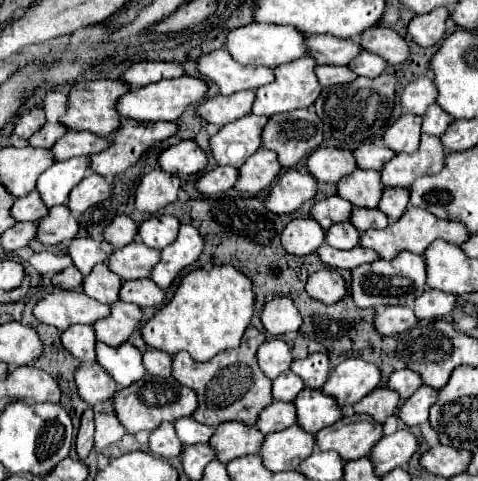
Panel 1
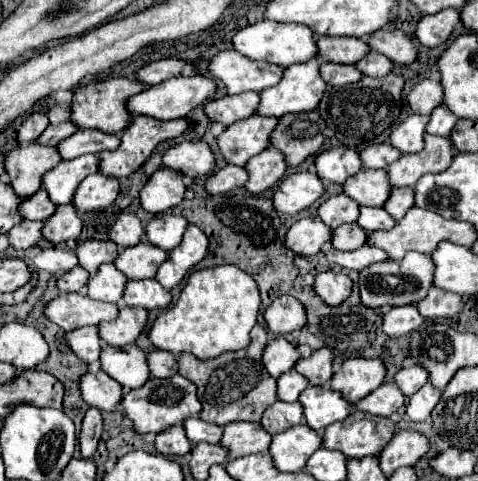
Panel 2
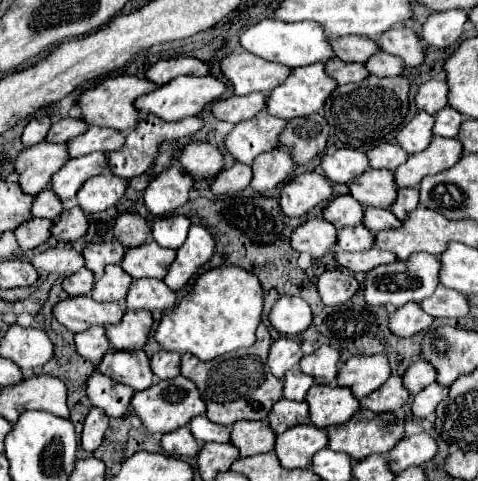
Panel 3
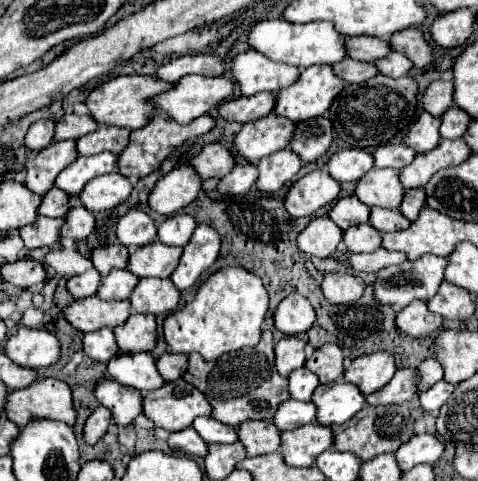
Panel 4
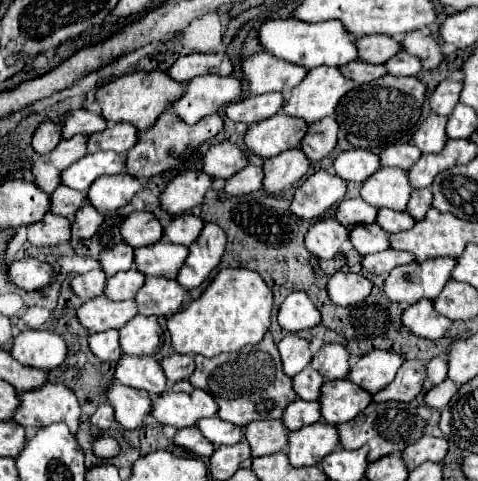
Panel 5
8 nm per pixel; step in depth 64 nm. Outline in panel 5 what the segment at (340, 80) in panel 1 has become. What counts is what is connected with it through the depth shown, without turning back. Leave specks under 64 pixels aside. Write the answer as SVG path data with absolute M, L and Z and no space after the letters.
M354 60L350 64L346 64L344 68L340 68L344 72L344 76L348 76L350 80L354 80L356 84L364 84L364 82L372 82L376 78L382 78L388 74L388 70L384 66L376 66L376 64L368 64L364 60Z

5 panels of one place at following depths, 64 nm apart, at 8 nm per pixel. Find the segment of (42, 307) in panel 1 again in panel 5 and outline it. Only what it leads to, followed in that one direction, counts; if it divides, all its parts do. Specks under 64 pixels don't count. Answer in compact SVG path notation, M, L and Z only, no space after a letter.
M106 296L92 298L78 308L78 320L92 334L104 332L110 328L122 328L136 314L138 314L138 308L136 308L134 300L116 302L116 300L108 300Z

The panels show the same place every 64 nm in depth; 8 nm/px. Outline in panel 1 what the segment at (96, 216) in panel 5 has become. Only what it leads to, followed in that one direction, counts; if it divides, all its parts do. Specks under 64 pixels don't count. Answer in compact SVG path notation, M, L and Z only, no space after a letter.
M54 206L50 208L48 216L38 222L36 240L42 244L60 244L76 238L76 234L78 222L72 218L70 210L66 206Z

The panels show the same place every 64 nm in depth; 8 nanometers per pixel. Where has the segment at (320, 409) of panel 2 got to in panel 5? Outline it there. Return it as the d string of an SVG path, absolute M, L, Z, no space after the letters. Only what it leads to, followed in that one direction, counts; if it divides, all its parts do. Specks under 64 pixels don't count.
M348 378L324 382L322 386L322 418L328 424L342 424L356 418L370 402L372 394Z

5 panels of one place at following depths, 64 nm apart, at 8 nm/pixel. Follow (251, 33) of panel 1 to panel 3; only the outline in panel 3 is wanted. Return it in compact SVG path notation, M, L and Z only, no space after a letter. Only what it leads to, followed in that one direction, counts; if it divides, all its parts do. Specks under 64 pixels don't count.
M262 20L258 24L254 24L252 28L248 28L242 36L240 36L240 44L244 50L270 60L270 62L278 62L284 64L288 68L300 68L302 64L298 62L326 62L332 60L336 54L330 46L330 38L324 32L324 28L320 28L320 24L316 22L296 22L296 24L288 24L282 20Z

